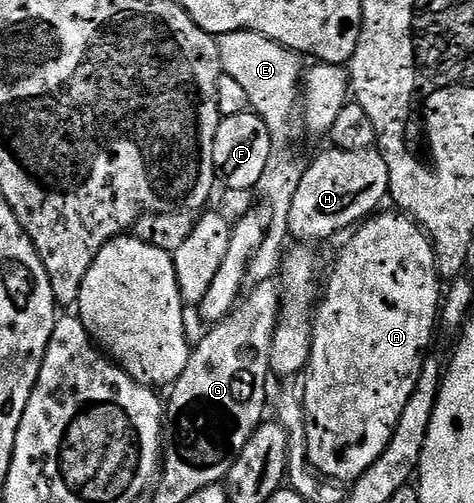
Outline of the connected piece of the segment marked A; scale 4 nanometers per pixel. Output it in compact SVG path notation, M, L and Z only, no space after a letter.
M401 210L394 212L379 211L371 215L365 222L359 223L353 229L350 241L342 248L342 253L338 256L338 261L334 264L334 269L330 272L330 281L326 284L326 293L321 293L320 303L316 308L316 315L312 320L312 331L310 333L310 363L305 369L304 402L306 403L306 445L310 464L317 472L321 472L323 477L335 482L353 482L359 480L384 454L384 450L392 442L392 434L400 422L400 414L404 414L404 406L408 406L408 398L412 398L412 390L416 390L418 380L422 377L422 368L428 363L426 351L430 348L430 343L434 340L434 327L437 329L440 324L440 305L444 299L444 284L438 274L438 263L434 253L434 241L423 232L422 227L415 222L412 217L407 216Z

